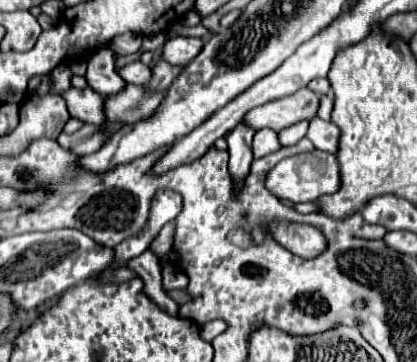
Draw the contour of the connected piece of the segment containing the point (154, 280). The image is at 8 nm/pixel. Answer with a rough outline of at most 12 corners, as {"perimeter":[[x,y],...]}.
{"perimeter":[[154,252],[128,262],[148,288],[148,298],[164,312],[178,304],[162,288],[162,266]]}

